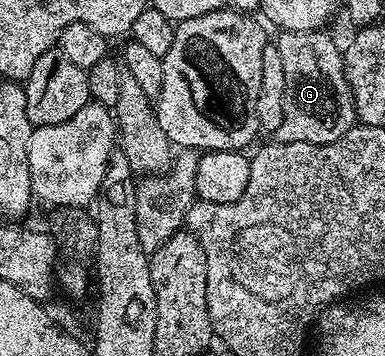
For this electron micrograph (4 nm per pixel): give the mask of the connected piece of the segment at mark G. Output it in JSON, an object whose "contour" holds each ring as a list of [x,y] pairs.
{"contour":[[[315,31],[313,33],[283,33],[277,34],[276,44],[280,51],[280,59],[284,63],[284,123],[280,123],[280,127],[272,134],[273,140],[283,141],[284,143],[312,143],[313,145],[327,145],[328,143],[336,143],[336,139],[340,139],[348,132],[349,129],[355,128],[356,118],[354,115],[354,100],[352,99],[352,91],[348,87],[348,79],[346,78],[346,64],[342,58],[342,49],[332,38],[326,34],[326,31]]]}

